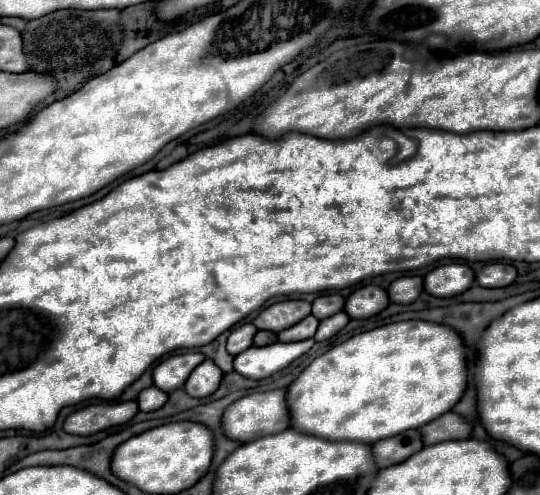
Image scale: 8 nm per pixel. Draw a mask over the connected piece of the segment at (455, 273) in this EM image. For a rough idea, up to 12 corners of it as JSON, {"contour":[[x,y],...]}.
{"contour":[[447,263],[425,275],[425,291],[453,297],[467,291],[475,273]]}

